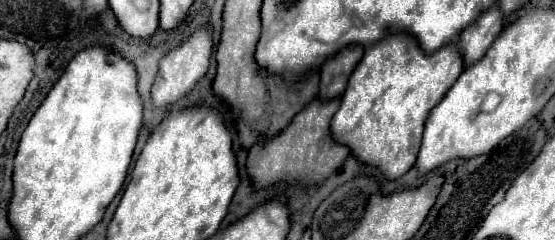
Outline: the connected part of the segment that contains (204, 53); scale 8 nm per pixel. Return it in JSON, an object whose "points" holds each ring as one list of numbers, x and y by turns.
{"points":[[211,26,197,28,185,42,181,42,173,50,169,50,159,60,159,72,157,72,155,84,153,84,153,102,155,102,155,106,161,108,165,104,173,104,179,98,183,98,183,94,187,90,191,90,193,84,207,72,211,52,213,52,213,30,211,30]]}

